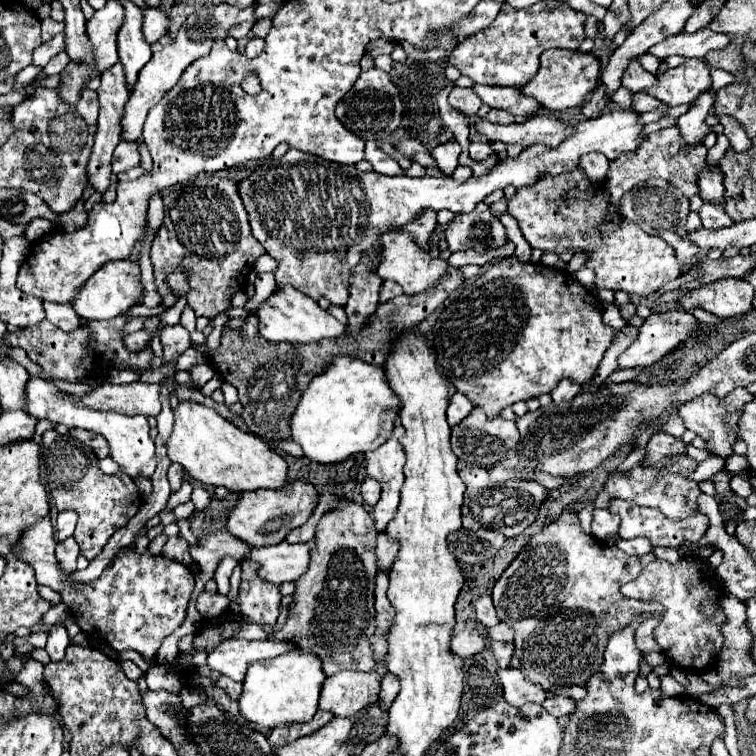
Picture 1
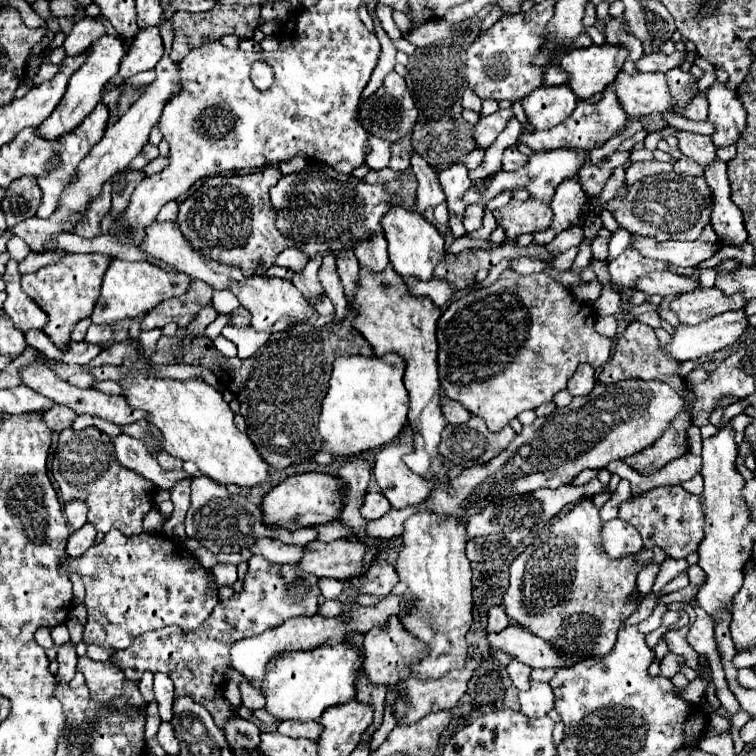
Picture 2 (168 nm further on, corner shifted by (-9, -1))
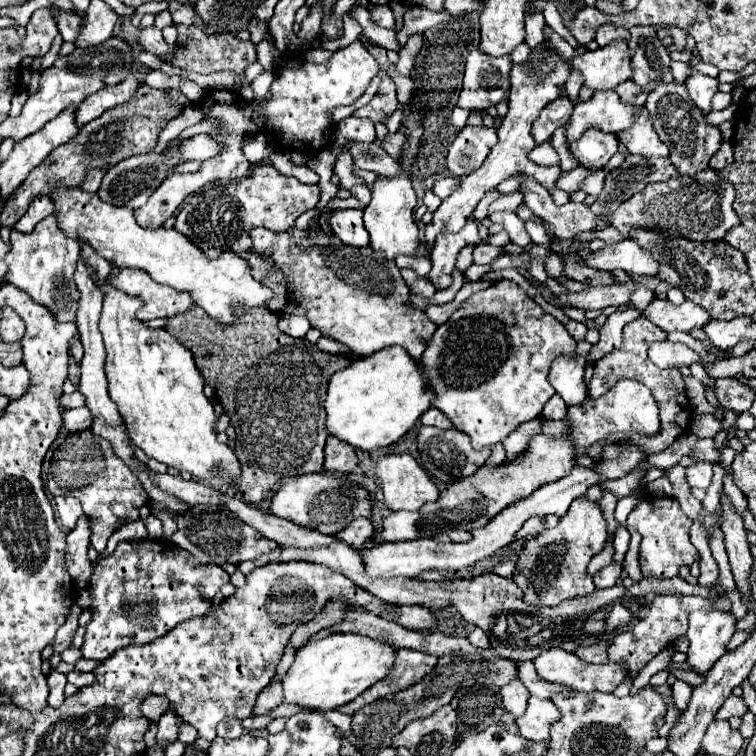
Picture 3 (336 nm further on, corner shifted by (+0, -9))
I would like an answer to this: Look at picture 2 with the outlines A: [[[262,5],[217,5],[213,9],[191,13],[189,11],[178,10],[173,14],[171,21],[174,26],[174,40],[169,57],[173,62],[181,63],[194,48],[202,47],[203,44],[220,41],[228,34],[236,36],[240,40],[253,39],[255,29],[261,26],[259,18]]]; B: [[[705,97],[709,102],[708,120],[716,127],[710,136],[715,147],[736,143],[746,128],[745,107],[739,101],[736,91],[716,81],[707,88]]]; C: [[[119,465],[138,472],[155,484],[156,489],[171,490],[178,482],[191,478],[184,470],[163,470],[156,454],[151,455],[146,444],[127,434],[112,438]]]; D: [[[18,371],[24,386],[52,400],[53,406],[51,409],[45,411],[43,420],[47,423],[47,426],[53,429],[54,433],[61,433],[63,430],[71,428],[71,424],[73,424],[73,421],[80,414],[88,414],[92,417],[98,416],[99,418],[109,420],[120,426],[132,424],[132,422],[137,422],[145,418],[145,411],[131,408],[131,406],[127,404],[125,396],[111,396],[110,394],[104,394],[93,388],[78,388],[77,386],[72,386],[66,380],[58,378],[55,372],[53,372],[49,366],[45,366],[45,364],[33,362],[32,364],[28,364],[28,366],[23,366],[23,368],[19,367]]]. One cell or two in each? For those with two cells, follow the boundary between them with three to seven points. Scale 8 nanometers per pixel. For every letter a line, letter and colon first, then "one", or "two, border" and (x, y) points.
A: one
B: one
C: one
D: two, border (53, 404), (55, 402), (64, 404), (77, 415)

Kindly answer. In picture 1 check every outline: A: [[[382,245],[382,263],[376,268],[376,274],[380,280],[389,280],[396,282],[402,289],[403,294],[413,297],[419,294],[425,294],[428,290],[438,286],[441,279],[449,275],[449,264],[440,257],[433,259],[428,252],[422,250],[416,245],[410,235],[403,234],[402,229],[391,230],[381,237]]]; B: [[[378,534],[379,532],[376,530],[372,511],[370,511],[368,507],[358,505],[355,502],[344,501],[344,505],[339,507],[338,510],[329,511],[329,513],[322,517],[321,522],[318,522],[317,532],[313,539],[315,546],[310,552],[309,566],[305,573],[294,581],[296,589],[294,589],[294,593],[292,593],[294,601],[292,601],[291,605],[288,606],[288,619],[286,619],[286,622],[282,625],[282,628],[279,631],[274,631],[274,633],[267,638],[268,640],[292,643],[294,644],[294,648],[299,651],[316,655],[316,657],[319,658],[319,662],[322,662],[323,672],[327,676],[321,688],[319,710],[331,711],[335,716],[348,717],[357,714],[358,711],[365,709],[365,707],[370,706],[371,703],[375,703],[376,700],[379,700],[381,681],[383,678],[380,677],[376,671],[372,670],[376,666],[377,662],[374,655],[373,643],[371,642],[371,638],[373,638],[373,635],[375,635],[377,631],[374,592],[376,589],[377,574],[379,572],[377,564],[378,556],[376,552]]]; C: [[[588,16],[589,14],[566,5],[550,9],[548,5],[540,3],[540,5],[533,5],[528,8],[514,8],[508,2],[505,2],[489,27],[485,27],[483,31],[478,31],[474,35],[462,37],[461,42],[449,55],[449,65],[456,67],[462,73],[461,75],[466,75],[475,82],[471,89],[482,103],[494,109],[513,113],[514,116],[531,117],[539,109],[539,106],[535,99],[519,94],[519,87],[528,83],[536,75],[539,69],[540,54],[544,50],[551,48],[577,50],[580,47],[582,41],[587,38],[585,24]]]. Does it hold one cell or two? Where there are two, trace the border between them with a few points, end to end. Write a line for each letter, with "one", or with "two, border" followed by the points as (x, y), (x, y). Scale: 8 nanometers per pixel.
A: one
B: two, border (371, 670), (340, 669), (327, 677)
C: two, border (475, 82), (502, 86), (510, 85), (518, 88)

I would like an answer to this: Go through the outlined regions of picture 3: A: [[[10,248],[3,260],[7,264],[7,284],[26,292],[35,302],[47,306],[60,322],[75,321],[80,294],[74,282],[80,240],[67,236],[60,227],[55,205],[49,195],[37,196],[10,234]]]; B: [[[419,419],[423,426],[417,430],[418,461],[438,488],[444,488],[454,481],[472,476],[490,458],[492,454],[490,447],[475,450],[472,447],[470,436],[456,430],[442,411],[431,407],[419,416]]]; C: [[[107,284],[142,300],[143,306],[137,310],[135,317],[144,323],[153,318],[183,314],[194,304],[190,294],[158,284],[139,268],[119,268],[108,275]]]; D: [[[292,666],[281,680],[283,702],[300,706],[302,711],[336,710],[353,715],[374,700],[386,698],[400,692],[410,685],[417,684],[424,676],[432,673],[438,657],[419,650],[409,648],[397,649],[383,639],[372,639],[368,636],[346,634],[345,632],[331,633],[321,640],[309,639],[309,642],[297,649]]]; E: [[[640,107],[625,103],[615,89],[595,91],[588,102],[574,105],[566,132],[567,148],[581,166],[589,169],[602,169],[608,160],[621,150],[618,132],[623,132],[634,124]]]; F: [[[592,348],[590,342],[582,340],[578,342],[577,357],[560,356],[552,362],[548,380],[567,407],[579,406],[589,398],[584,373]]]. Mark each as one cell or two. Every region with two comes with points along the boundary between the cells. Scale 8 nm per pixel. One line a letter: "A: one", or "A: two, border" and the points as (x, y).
A: two, border (54, 211), (28, 232), (14, 229)
B: two, border (423, 425), (434, 425), (440, 429), (452, 427)
C: one
D: two, border (397, 649), (385, 676), (360, 695), (336, 708)
E: two, border (616, 135), (613, 132), (591, 127), (568, 143)
F: one

